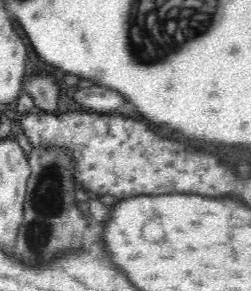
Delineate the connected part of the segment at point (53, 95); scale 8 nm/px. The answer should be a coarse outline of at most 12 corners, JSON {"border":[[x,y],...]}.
{"border":[[35,72],[23,79],[23,92],[36,106],[58,113],[57,78]]}

